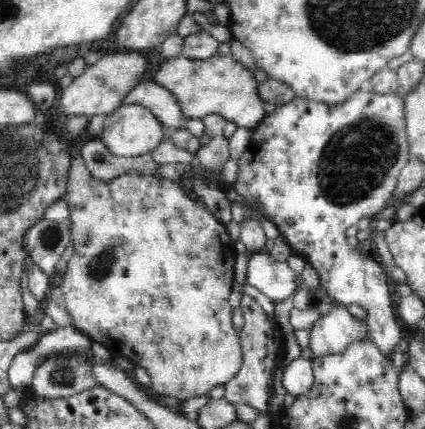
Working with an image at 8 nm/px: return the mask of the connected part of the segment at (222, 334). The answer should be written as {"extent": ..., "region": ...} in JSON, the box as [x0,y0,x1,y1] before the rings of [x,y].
{"extent":[61,157,243,401],"region":[[[82,157],[74,158],[69,163],[67,175],[66,205],[70,209],[70,222],[72,222],[72,246],[74,254],[66,263],[63,272],[61,289],[64,291],[62,302],[70,316],[73,318],[72,325],[84,331],[92,342],[100,342],[110,349],[112,356],[129,358],[146,368],[151,378],[151,389],[157,396],[172,396],[178,400],[186,401],[193,396],[211,394],[216,386],[228,382],[240,370],[243,363],[242,349],[240,346],[239,332],[232,327],[232,306],[228,303],[229,296],[233,292],[234,259],[236,249],[234,241],[224,224],[207,210],[202,198],[196,197],[190,191],[185,191],[183,186],[176,181],[168,180],[161,176],[142,176],[131,173],[118,175],[110,180],[95,179],[90,176],[87,163]]]}

